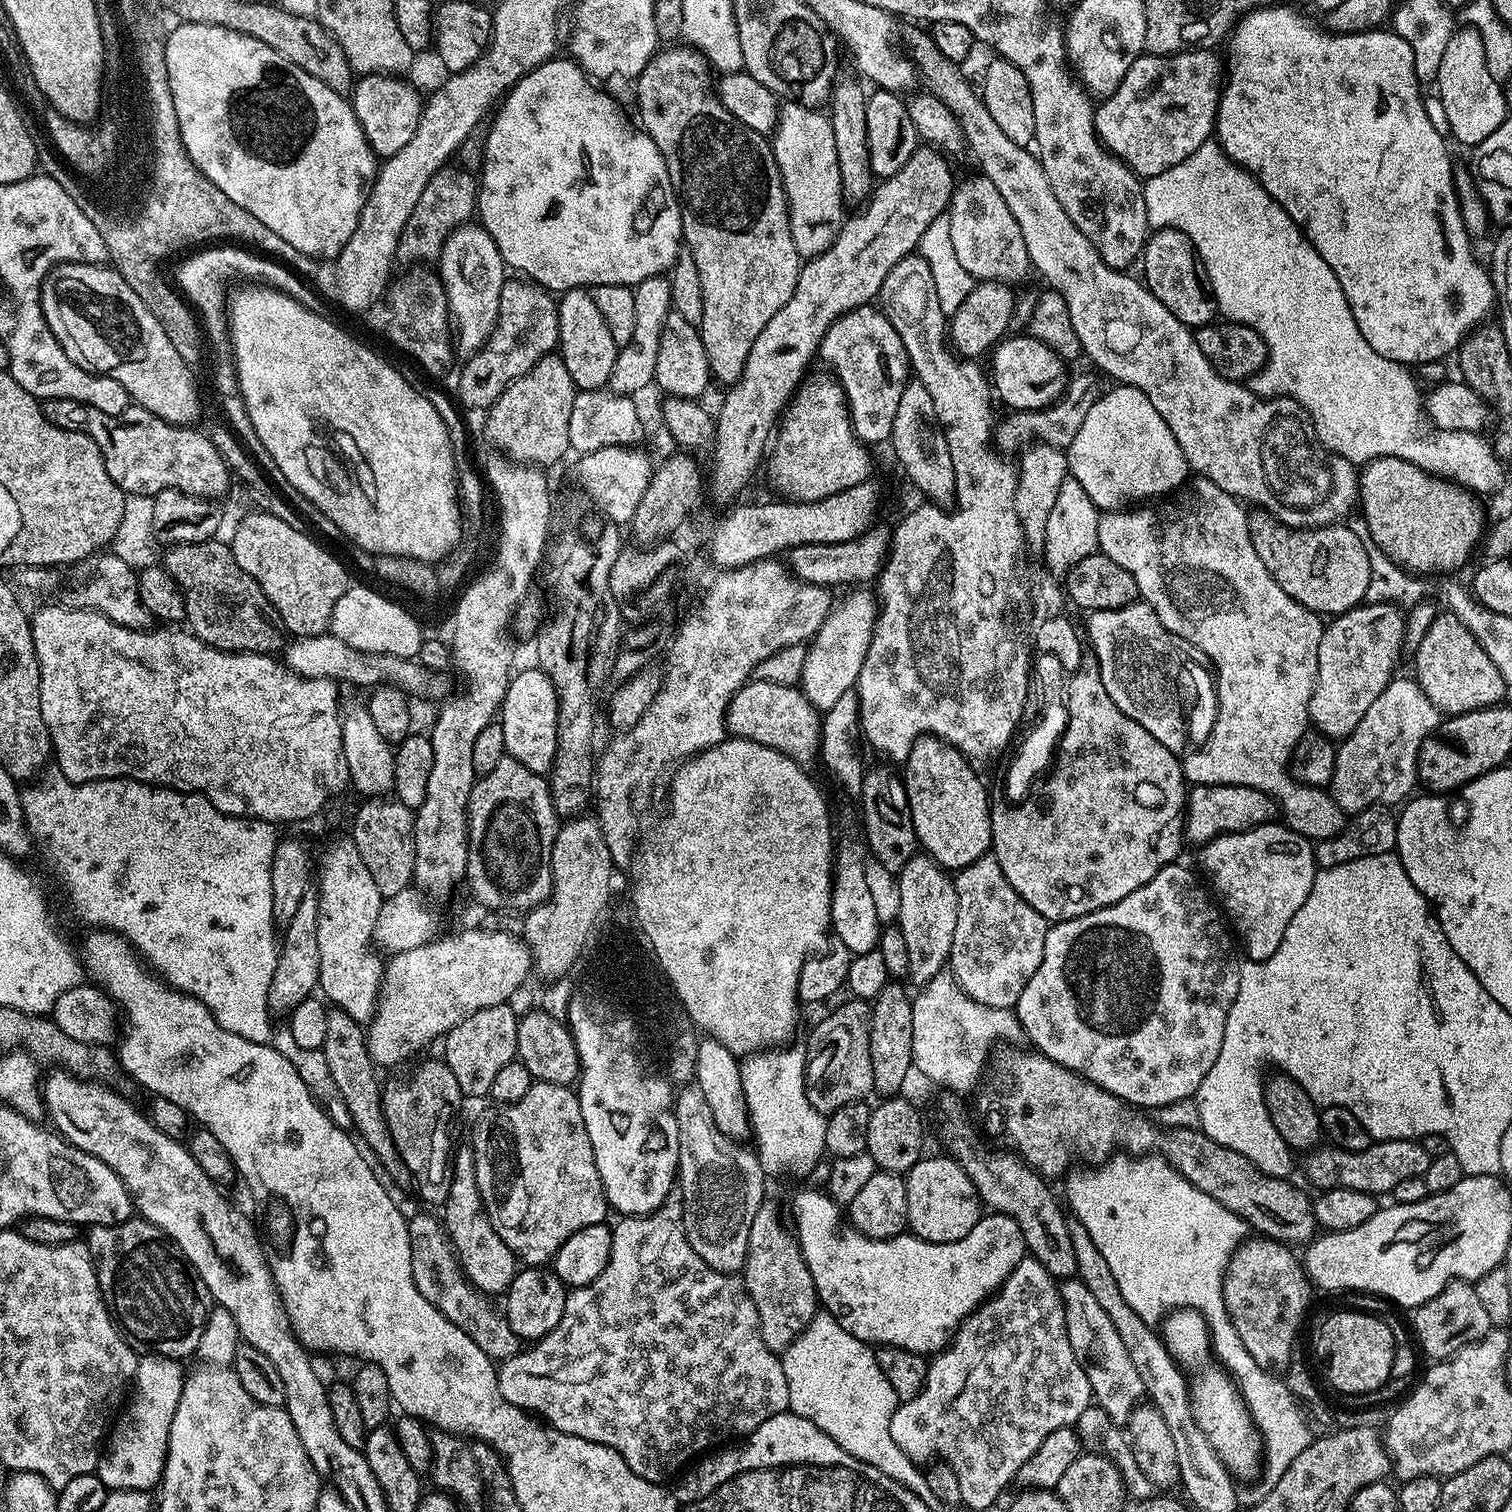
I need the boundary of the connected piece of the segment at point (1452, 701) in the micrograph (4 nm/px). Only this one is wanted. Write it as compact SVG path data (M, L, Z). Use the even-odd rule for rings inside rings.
M1449 614L1437 615L1436 620L1426 631L1426 636L1415 652L1416 673L1414 679L1426 694L1432 705L1445 717L1460 716L1463 712L1473 712L1479 708L1488 708L1491 704L1499 704L1505 699L1506 687L1503 678L1496 669L1494 662L1477 643L1474 636L1458 618Z

